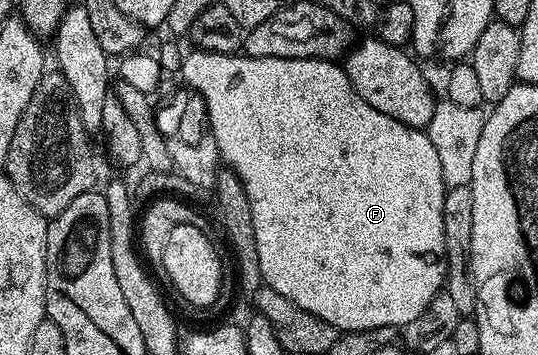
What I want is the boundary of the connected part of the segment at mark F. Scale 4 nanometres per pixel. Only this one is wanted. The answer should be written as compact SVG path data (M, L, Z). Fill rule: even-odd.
M194 48L182 60L182 76L186 79L185 87L193 90L202 96L207 108L208 132L212 137L212 142L218 148L218 155L221 163L238 176L243 183L244 190L247 191L248 202L251 203L252 226L255 227L257 253L260 256L260 270L262 271L262 283L267 288L276 290L276 294L284 294L300 310L308 310L308 314L316 314L316 318L324 318L324 322L332 322L332 326L338 328L339 333L363 332L373 328L397 328L401 329L402 324L413 325L420 314L424 314L424 306L436 298L438 292L443 291L446 282L446 243L444 242L444 198L447 194L447 186L444 178L440 174L440 154L436 154L436 146L432 146L430 137L421 128L404 126L404 122L396 122L396 118L388 118L388 114L380 114L380 110L375 110L356 94L352 82L348 78L345 67L341 63L333 60L309 60L308 58L252 58L245 54L220 54L210 52L206 48Z

